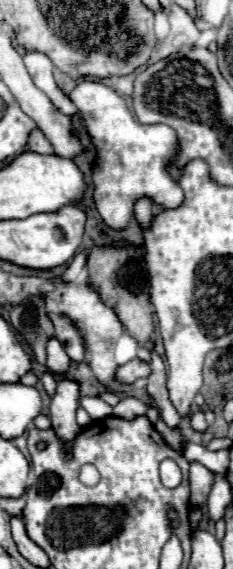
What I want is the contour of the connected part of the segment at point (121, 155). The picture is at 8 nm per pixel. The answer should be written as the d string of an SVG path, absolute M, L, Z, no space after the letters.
M82 79L70 93L72 103L78 107L80 115L84 117L86 129L92 135L92 141L98 149L98 167L94 169L94 201L100 217L106 225L112 229L124 229L132 217L134 203L140 197L148 197L150 201L162 205L162 207L178 207L184 201L184 193L180 185L166 173L166 163L174 159L176 155L176 133L168 125L150 125L150 129L142 123L138 123L130 109L126 107L126 101L108 85L94 79Z

